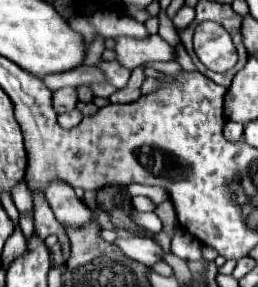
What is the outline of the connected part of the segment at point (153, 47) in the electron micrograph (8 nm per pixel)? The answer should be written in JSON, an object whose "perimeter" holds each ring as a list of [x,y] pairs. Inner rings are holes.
{"perimeter":[[[149,35],[149,37],[143,37],[143,39],[137,39],[137,37],[117,37],[117,45],[115,45],[115,51],[117,51],[117,61],[129,69],[135,69],[147,61],[175,61],[175,49],[161,37],[157,35]]]}

